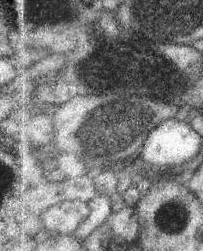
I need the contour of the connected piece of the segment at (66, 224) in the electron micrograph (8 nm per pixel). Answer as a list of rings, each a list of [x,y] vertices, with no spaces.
[[[65,200],[44,215],[47,229],[57,233],[74,234],[83,221],[91,217],[91,205],[83,200]]]

